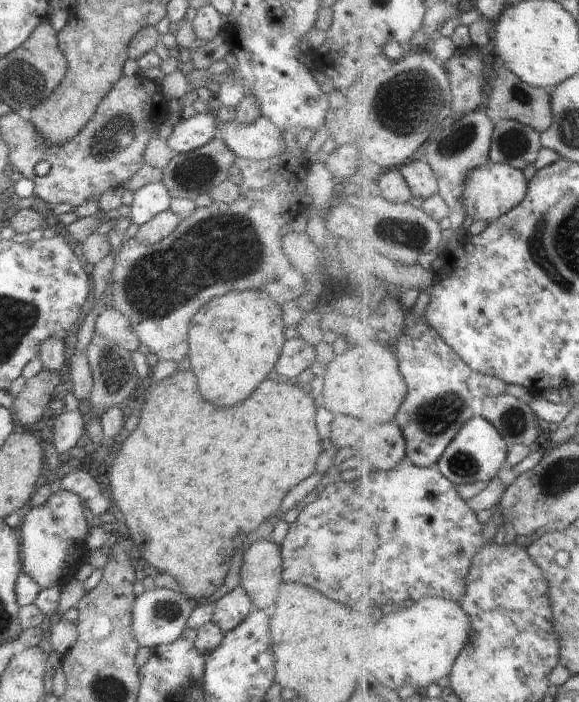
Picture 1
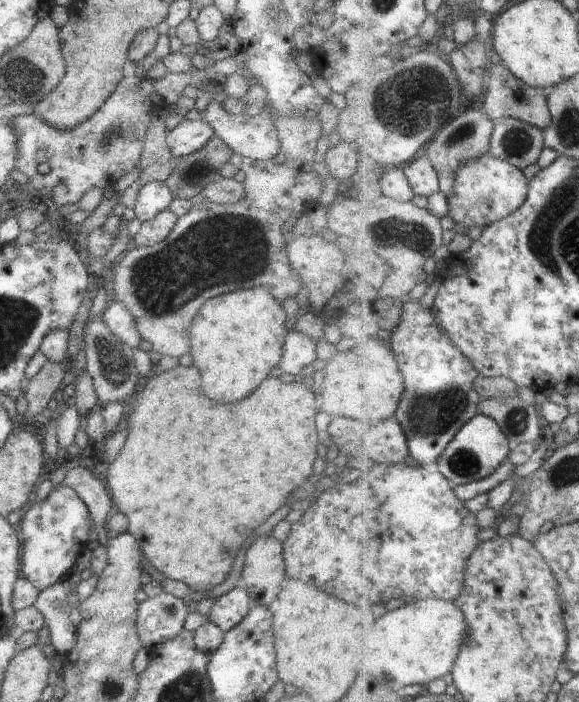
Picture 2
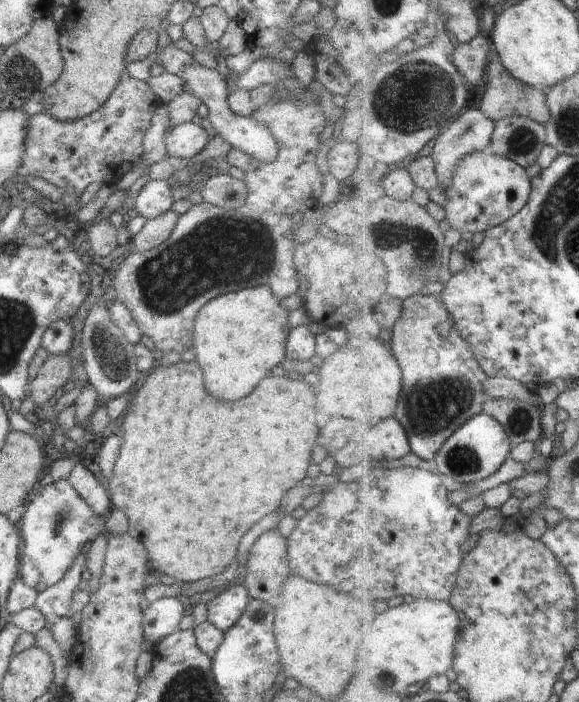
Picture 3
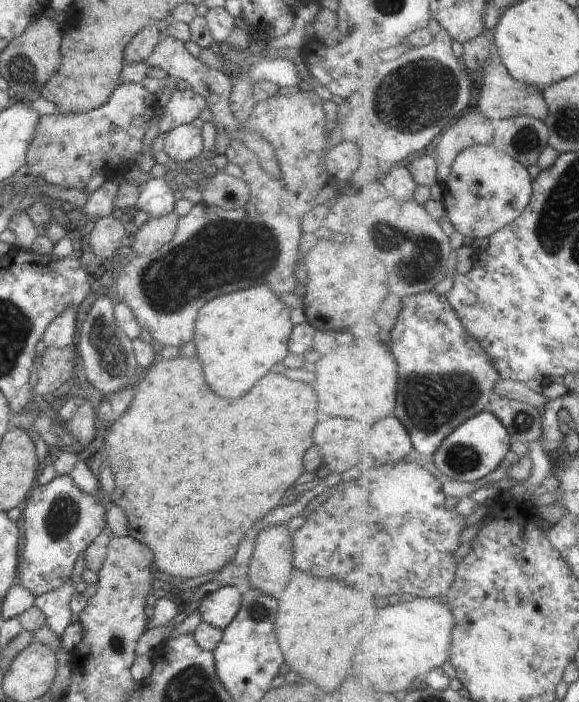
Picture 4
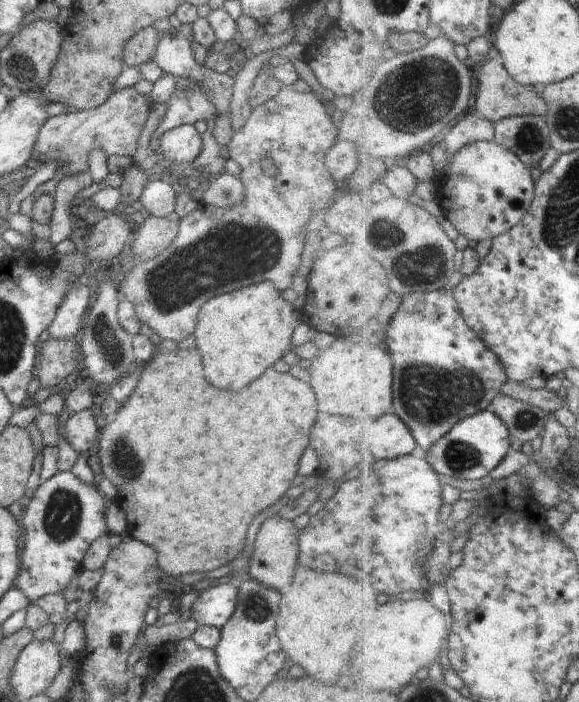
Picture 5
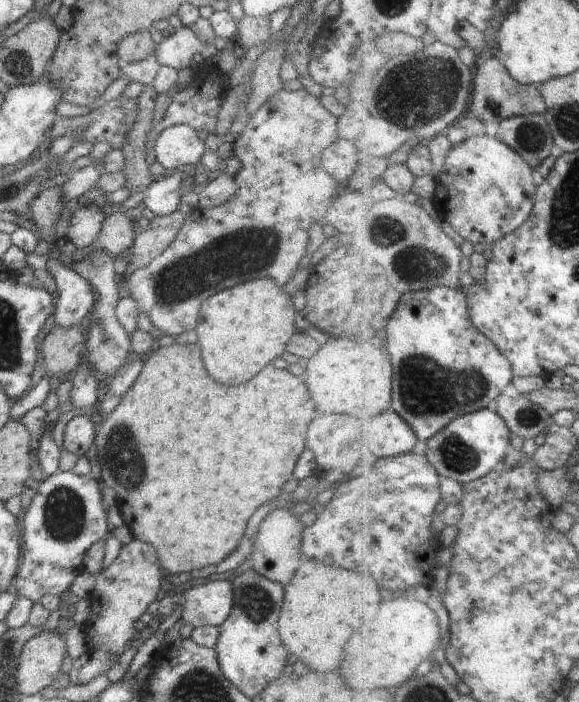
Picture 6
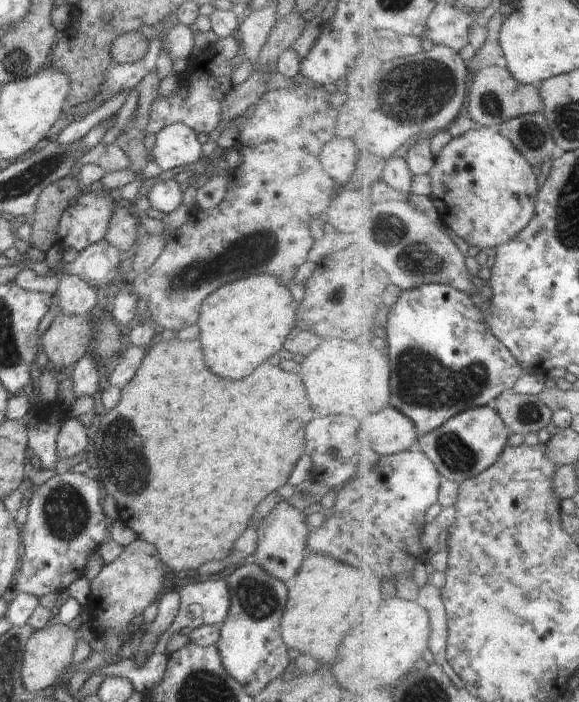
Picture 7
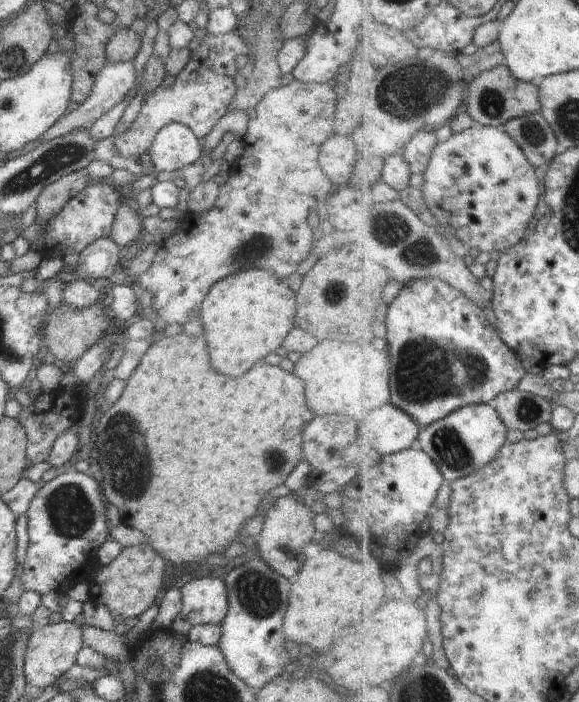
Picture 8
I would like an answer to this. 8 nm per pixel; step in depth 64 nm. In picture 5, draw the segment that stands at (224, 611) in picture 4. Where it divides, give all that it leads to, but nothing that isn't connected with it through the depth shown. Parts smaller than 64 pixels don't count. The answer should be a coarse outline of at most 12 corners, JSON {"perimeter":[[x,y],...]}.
{"perimeter":[[219,583],[191,606],[200,625],[221,629],[236,610],[238,589]]}

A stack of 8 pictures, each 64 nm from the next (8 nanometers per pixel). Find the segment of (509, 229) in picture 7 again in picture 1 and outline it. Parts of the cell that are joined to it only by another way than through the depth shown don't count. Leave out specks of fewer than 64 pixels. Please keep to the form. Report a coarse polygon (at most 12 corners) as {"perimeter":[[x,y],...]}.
{"perimeter":[[492,160],[470,172],[461,202],[467,223],[493,223],[520,206],[529,181]]}

